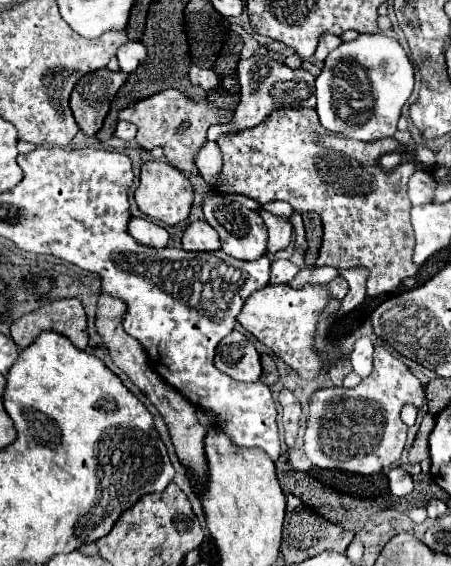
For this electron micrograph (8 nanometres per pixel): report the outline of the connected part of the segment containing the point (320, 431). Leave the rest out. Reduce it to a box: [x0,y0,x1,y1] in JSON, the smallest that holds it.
[304,346,426,476]

